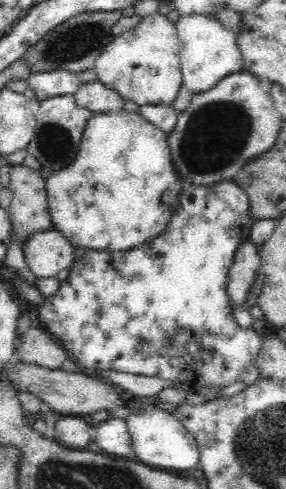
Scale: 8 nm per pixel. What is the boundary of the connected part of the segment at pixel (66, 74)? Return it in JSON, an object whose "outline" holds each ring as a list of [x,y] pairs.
{"outline":[[[66,69],[39,71],[39,73],[30,74],[26,80],[29,83],[29,94],[39,102],[62,94],[74,95],[81,85],[77,75]]]}

